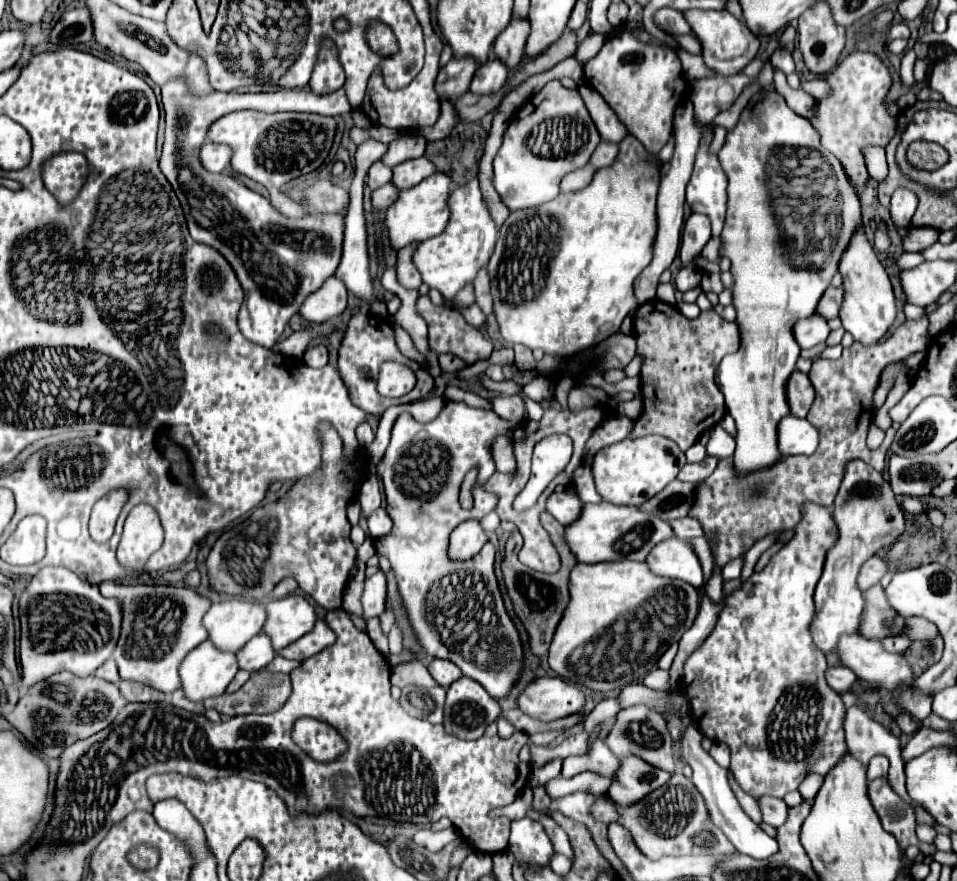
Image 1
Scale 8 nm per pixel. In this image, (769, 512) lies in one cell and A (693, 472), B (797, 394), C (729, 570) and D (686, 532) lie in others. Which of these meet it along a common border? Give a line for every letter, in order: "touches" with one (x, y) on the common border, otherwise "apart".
A: touches (710, 474)
B: touches (815, 393)
C: touches (731, 560)
D: touches (698, 523)

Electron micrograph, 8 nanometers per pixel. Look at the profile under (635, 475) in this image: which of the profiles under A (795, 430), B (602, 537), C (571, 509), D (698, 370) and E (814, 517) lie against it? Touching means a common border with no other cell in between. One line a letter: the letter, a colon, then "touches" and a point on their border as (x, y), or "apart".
A: apart
B: touches (619, 504)
C: apart
D: touches (662, 436)
E: apart

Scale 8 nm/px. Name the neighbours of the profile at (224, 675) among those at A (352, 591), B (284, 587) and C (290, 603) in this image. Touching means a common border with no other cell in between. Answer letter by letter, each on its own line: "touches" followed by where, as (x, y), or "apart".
A: apart
B: apart
C: apart

